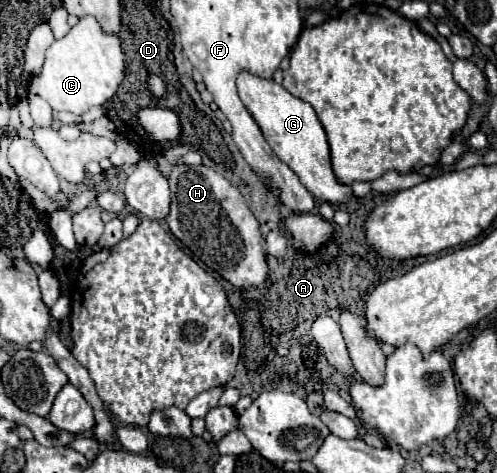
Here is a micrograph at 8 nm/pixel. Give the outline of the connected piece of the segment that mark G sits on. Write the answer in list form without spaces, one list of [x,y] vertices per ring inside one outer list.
[[[241,73],[237,79],[239,97],[257,121],[257,125],[263,129],[265,141],[271,145],[273,153],[287,163],[303,187],[319,201],[327,201],[331,205],[341,205],[353,199],[353,191],[349,185],[343,185],[337,181],[333,167],[331,167],[331,153],[325,129],[321,121],[317,119],[317,113],[309,103],[305,103],[299,97],[293,97],[287,89],[277,85],[271,79],[259,79],[249,73]]]

